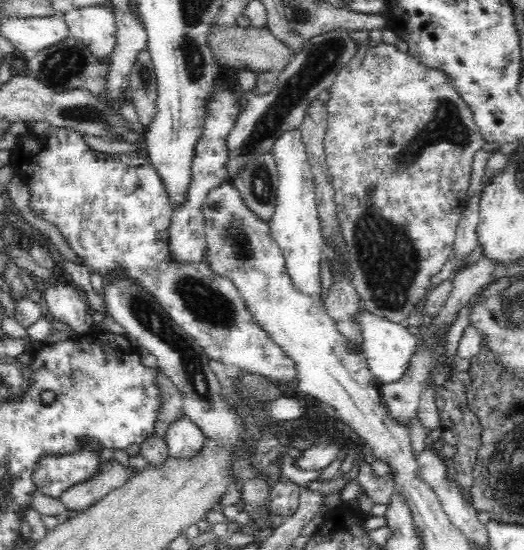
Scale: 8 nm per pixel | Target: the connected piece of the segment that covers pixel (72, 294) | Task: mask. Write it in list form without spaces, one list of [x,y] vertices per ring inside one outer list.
[[[56,284],[47,289],[43,298],[54,319],[66,322],[74,328],[78,336],[92,331],[85,323],[85,315],[89,312],[89,305],[79,289]]]

